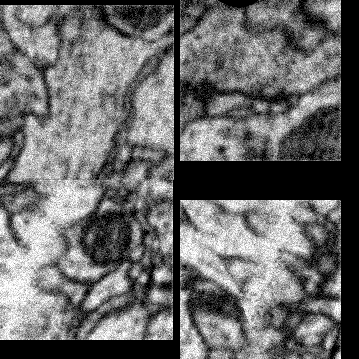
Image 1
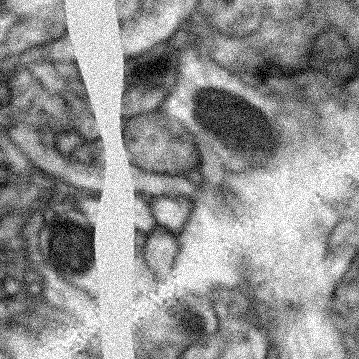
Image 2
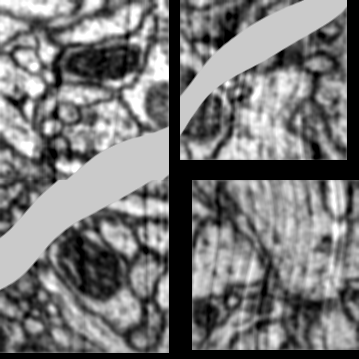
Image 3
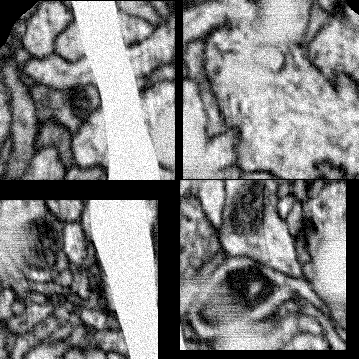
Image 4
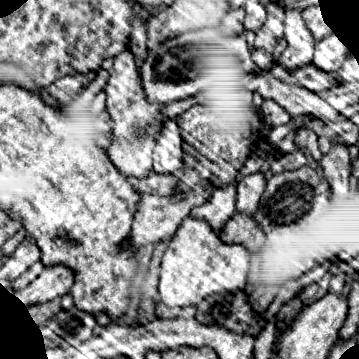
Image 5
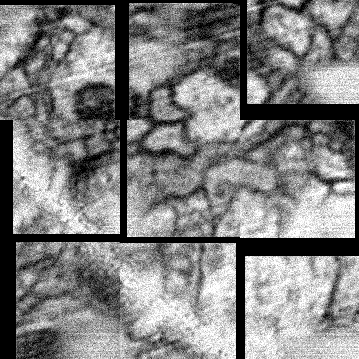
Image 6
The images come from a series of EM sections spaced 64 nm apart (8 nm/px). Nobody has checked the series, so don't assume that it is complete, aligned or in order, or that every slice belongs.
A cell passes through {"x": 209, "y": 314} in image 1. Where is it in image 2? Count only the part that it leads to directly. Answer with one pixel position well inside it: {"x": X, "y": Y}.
{"x": 131, "y": 102}

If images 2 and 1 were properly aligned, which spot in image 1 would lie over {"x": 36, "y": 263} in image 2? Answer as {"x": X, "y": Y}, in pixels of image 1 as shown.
{"x": 140, "y": 254}

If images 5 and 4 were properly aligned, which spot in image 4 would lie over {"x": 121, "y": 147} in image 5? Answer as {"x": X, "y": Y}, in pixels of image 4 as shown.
{"x": 258, "y": 193}

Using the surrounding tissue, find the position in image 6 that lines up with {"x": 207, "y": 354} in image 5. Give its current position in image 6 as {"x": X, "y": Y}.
{"x": 269, "y": 23}

